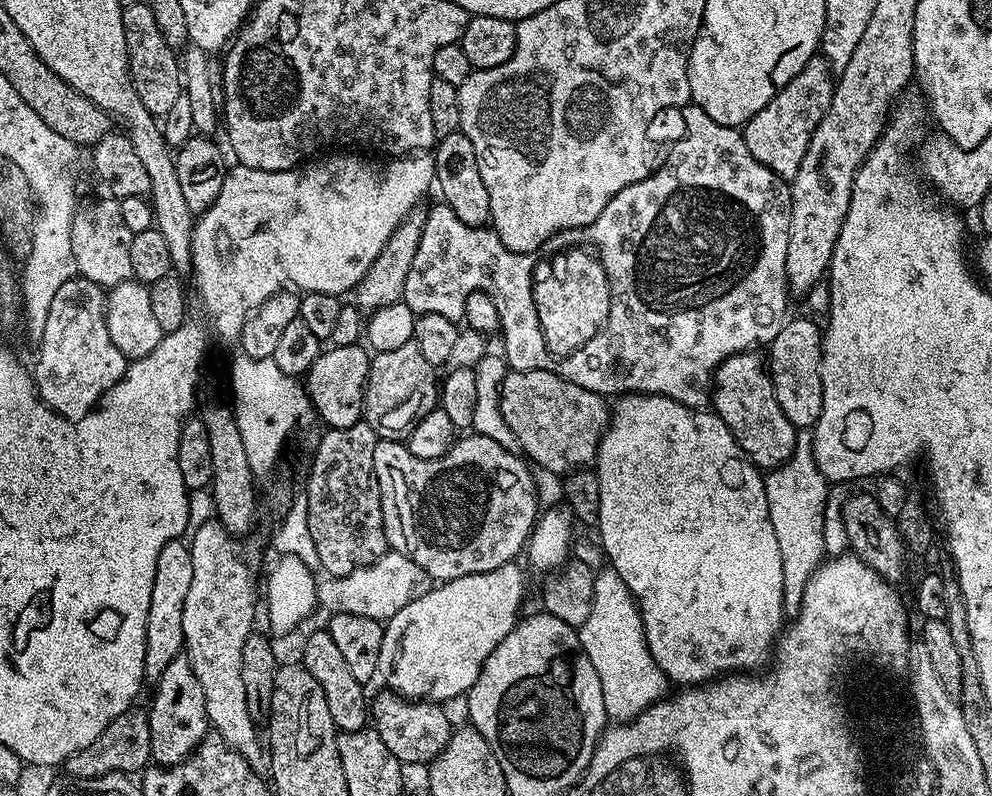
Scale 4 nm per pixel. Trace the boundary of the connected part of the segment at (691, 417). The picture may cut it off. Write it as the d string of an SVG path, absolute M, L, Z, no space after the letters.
M625 394L619 397L615 404L616 409L613 412L611 409L610 419L600 438L600 448L596 451L594 461L600 491L598 531L600 544L608 555L607 563L618 574L618 578L626 582L630 594L636 599L646 642L654 662L658 662L658 666L673 685L680 684L676 686L699 686L737 670L763 669L769 663L770 653L776 643L776 637L782 631L786 613L782 586L782 554L778 550L774 522L770 522L770 506L761 469L748 459L747 454L738 446L734 434L730 434L730 430L721 422L715 411L687 408L682 404L676 405L665 396L643 394Z

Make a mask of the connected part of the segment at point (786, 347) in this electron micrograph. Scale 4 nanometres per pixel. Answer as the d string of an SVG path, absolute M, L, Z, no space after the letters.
M789 319L778 330L766 352L766 363L778 398L782 414L790 418L797 430L815 429L822 414L822 382L820 363L822 362L822 328L812 320Z

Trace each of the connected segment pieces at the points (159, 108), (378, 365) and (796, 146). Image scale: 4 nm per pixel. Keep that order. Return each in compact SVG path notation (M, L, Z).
M138 2L134 6L124 8L122 30L126 34L126 54L128 69L132 75L132 88L138 98L142 98L142 106L146 106L152 116L163 118L182 94L177 53L166 42L166 38L162 38L162 30L158 30L154 10L150 10L147 2Z
M415 340L406 342L396 350L376 352L368 371L368 385L364 388L363 423L384 434L400 434L411 429L417 420L438 404L437 369L426 362Z
M823 58L812 59L797 76L786 82L786 86L782 86L778 95L770 98L770 102L766 102L762 110L758 110L758 114L754 114L754 118L750 118L742 126L746 150L750 150L750 154L754 154L758 162L762 162L762 166L774 170L774 174L778 174L785 182L790 182L798 174L798 166L806 155L806 146L810 146L810 138L830 106L834 84L831 79L828 81L828 76L830 77L828 61Z

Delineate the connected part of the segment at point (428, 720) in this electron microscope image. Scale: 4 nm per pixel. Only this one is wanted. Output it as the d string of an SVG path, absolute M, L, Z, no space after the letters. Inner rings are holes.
M383 690L370 700L370 720L377 734L386 742L390 754L400 760L401 765L421 764L427 766L446 746L454 729L443 713L441 705L431 699L409 700L399 696L395 690Z

